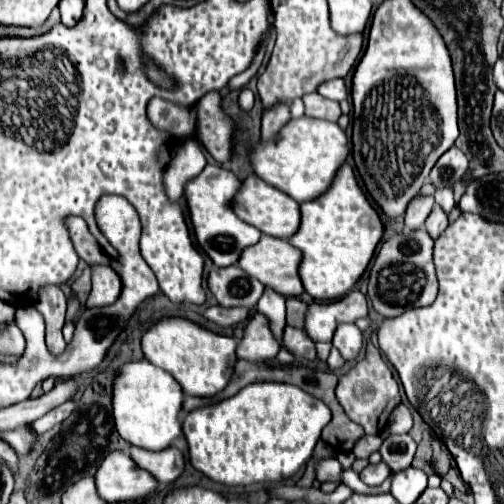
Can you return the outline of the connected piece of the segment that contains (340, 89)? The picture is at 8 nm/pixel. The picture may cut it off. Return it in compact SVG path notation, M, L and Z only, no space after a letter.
M342 78L328 80L328 82L320 84L320 86L318 86L318 92L320 92L324 98L336 100L336 102L342 102L342 100L348 96L348 88L346 88L346 84L344 84Z

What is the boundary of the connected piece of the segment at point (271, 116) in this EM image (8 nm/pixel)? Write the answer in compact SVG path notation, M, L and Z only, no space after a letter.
M278 104L270 110L264 110L262 114L262 142L274 140L274 136L286 126L290 120L290 110L288 104Z

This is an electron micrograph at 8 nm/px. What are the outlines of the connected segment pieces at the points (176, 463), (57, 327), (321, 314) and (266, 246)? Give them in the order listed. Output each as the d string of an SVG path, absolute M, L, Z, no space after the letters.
M132 446L132 460L162 484L174 482L184 472L184 454L174 446L160 452Z
M46 286L40 292L36 308L46 320L46 346L54 356L62 354L66 342L62 338L64 314L66 314L66 296L58 286Z
M352 290L342 300L308 306L306 332L314 342L332 342L336 328L344 322L356 322L368 316L368 300L360 290Z
M262 236L258 244L248 246L242 252L238 266L242 270L246 270L250 276L258 278L264 286L270 286L276 292L280 292L282 296L300 296L304 292L304 286L302 286L302 280L300 280L300 274L298 274L300 262L302 262L300 250L296 250L296 246L292 246L288 240L274 238L274 236Z

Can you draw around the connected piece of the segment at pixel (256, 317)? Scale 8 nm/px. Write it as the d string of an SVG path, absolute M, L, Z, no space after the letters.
M254 312L250 324L246 326L246 336L238 342L238 358L246 358L250 362L266 362L272 360L278 350L280 344L270 330L268 318L264 318L260 312Z

